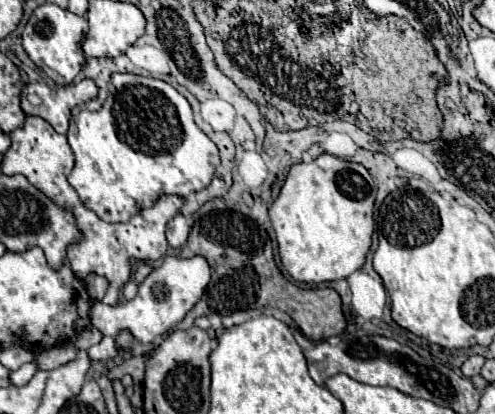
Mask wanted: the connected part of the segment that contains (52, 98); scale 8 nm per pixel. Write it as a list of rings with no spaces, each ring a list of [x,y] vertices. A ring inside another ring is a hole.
[[[92,79],[66,87],[48,87],[44,83],[26,85],[22,91],[22,109],[28,115],[46,119],[58,133],[68,131],[68,119],[74,105],[86,103],[98,95],[98,87]],[[32,95],[40,97],[40,103],[32,103]]]

